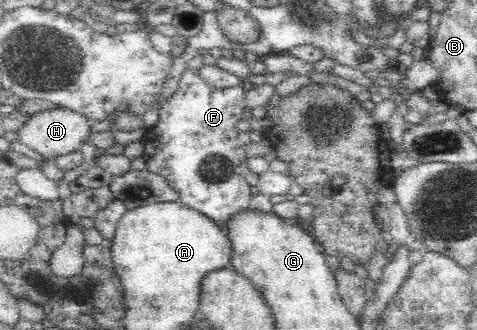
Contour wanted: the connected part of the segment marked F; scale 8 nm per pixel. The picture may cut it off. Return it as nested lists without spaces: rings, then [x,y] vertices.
[[[186,68],[179,88],[165,101],[159,121],[142,137],[146,166],[162,176],[177,196],[177,202],[207,216],[225,231],[233,217],[250,210],[253,196],[246,181],[246,146],[237,140],[236,124],[243,119],[245,96],[241,86],[215,88]]]

